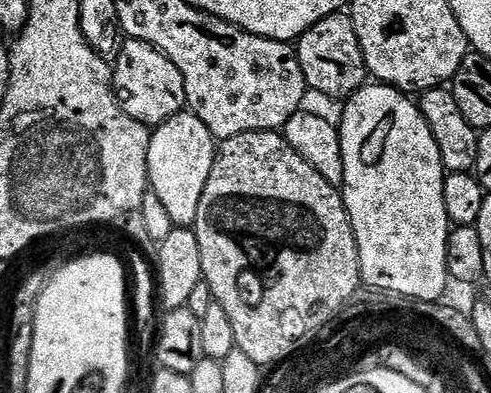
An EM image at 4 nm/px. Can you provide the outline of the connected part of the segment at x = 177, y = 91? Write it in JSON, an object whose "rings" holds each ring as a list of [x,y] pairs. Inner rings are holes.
{"rings":[[[127,39],[122,42],[113,65],[113,85],[121,94],[123,110],[148,127],[161,126],[188,108],[185,79],[181,79],[181,71],[177,71],[166,55],[144,41]]]}

